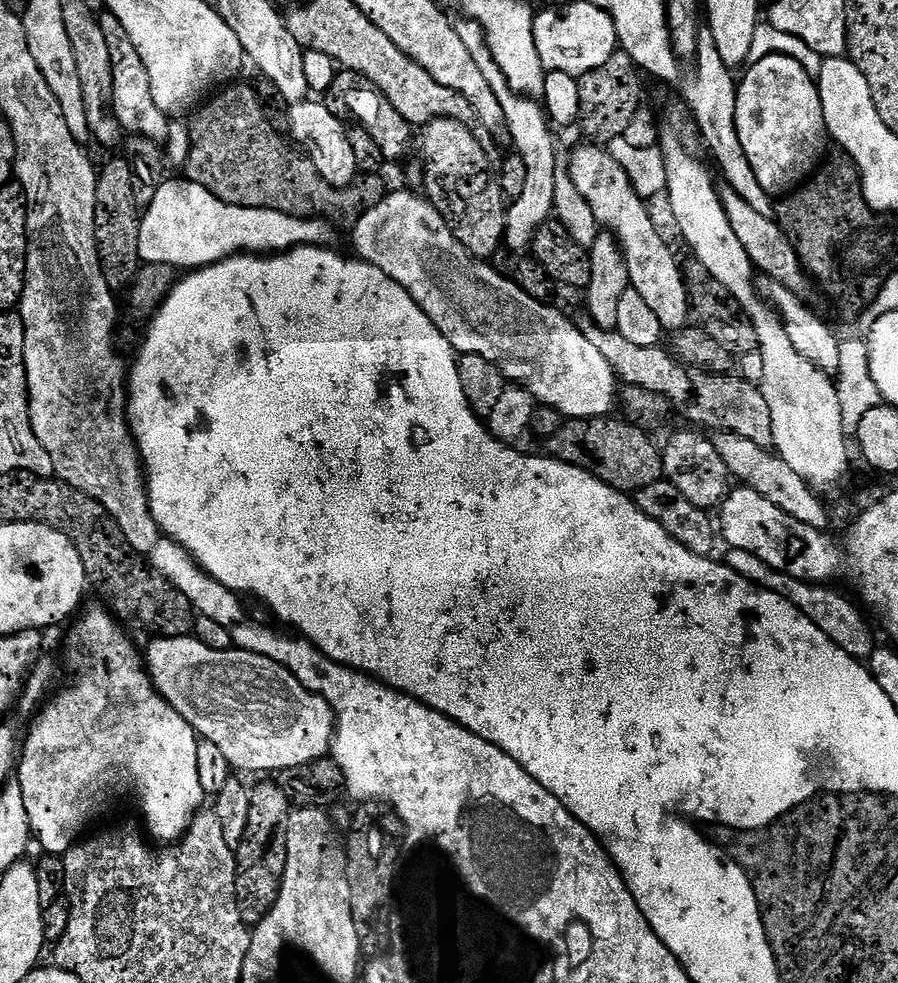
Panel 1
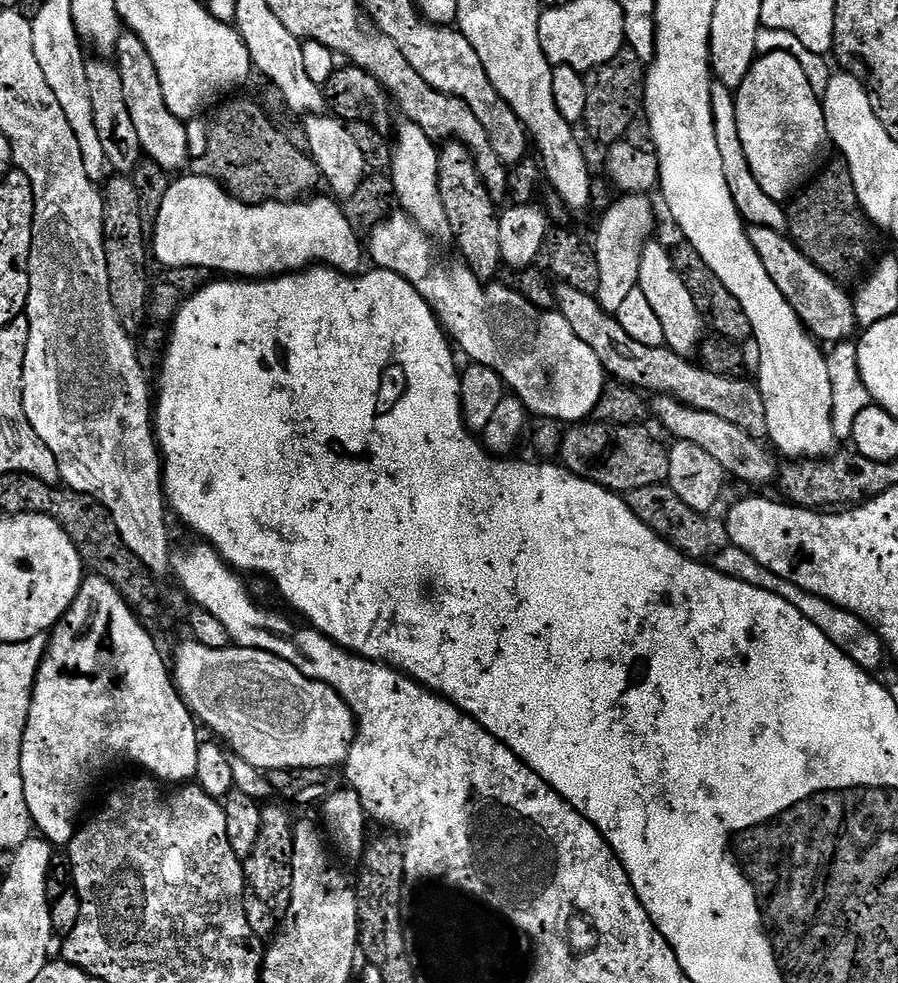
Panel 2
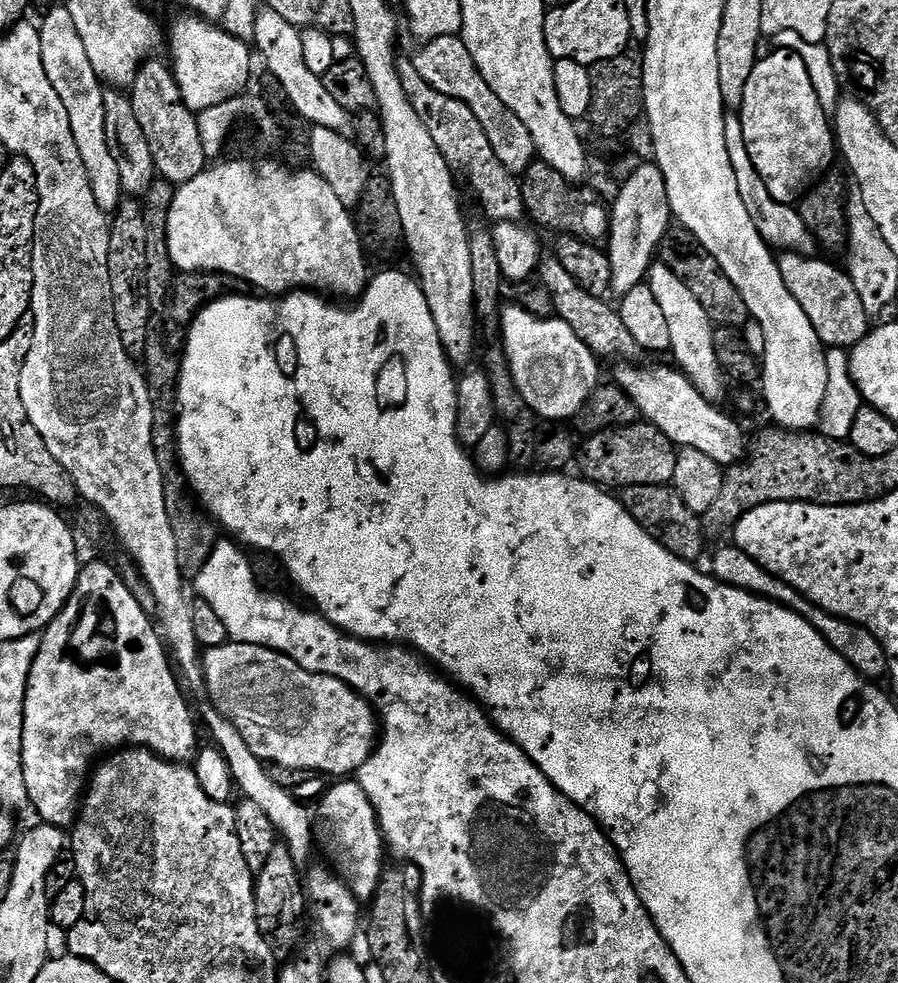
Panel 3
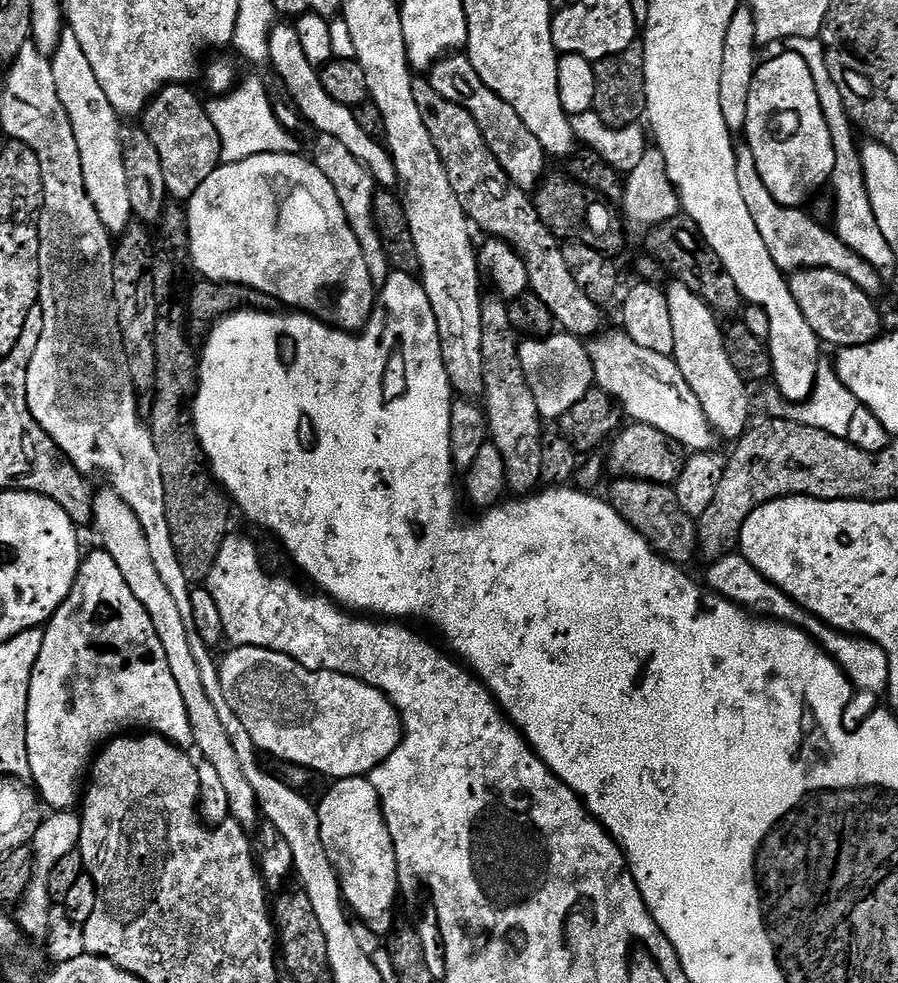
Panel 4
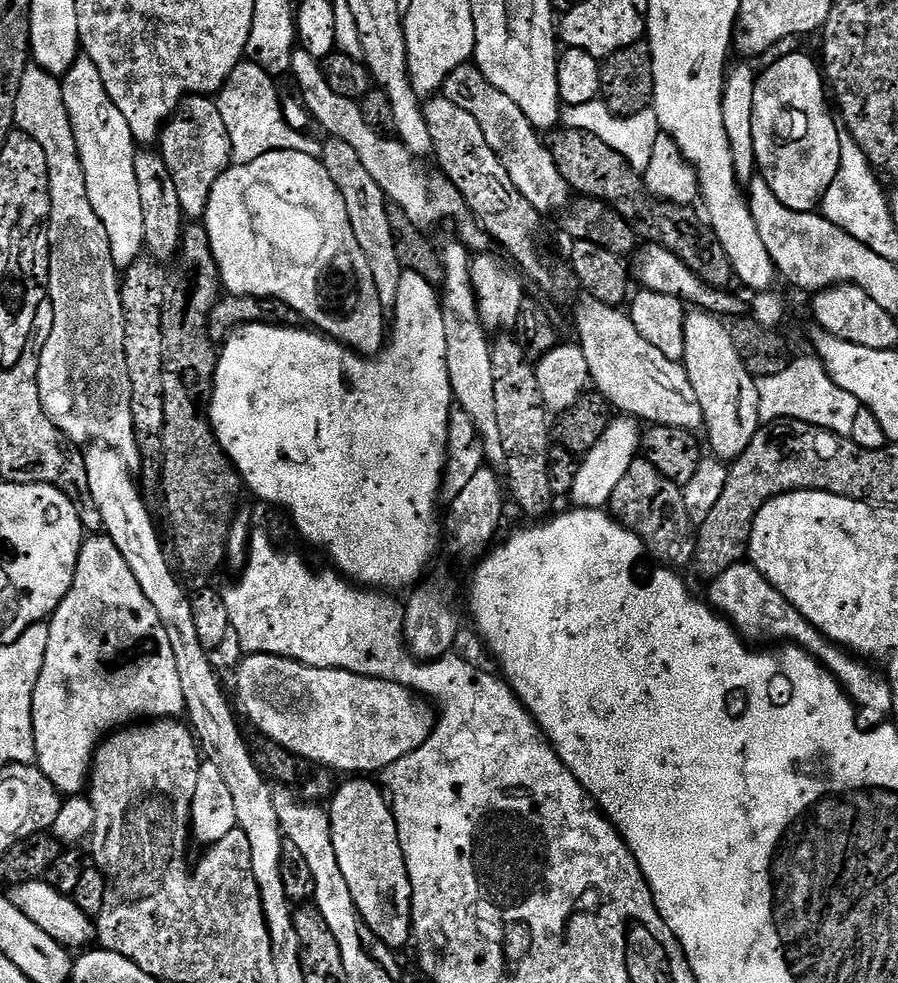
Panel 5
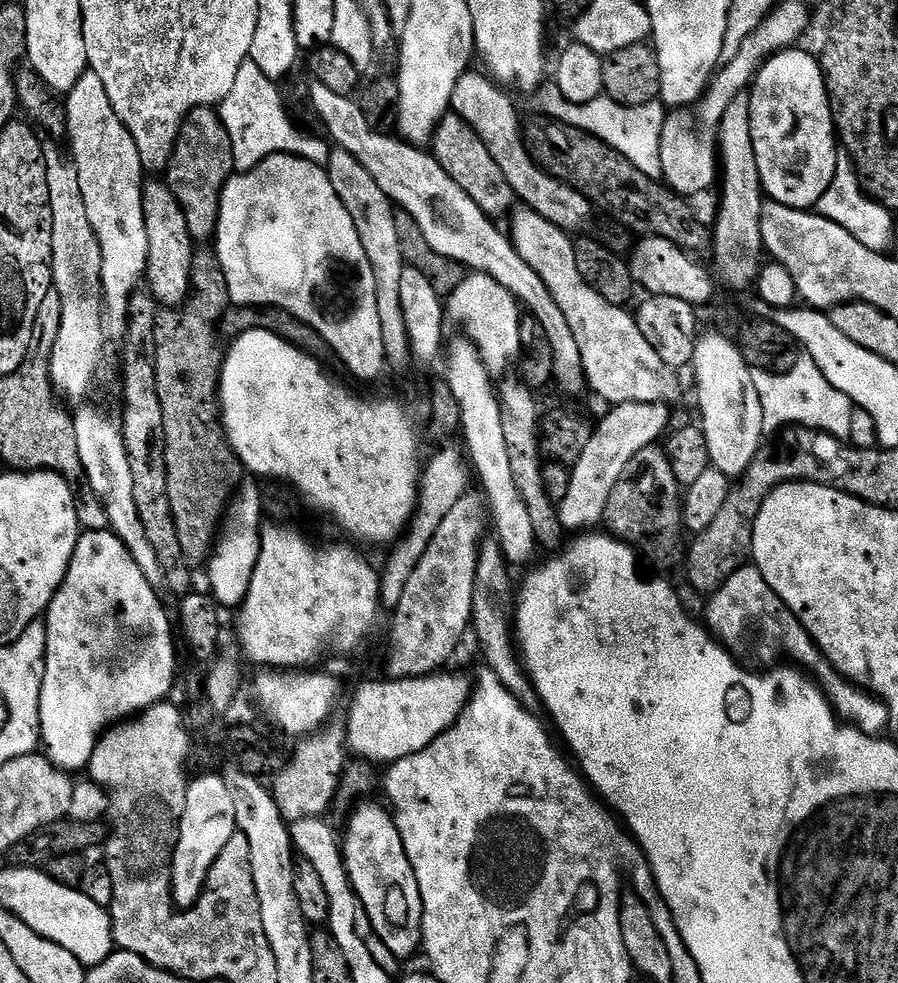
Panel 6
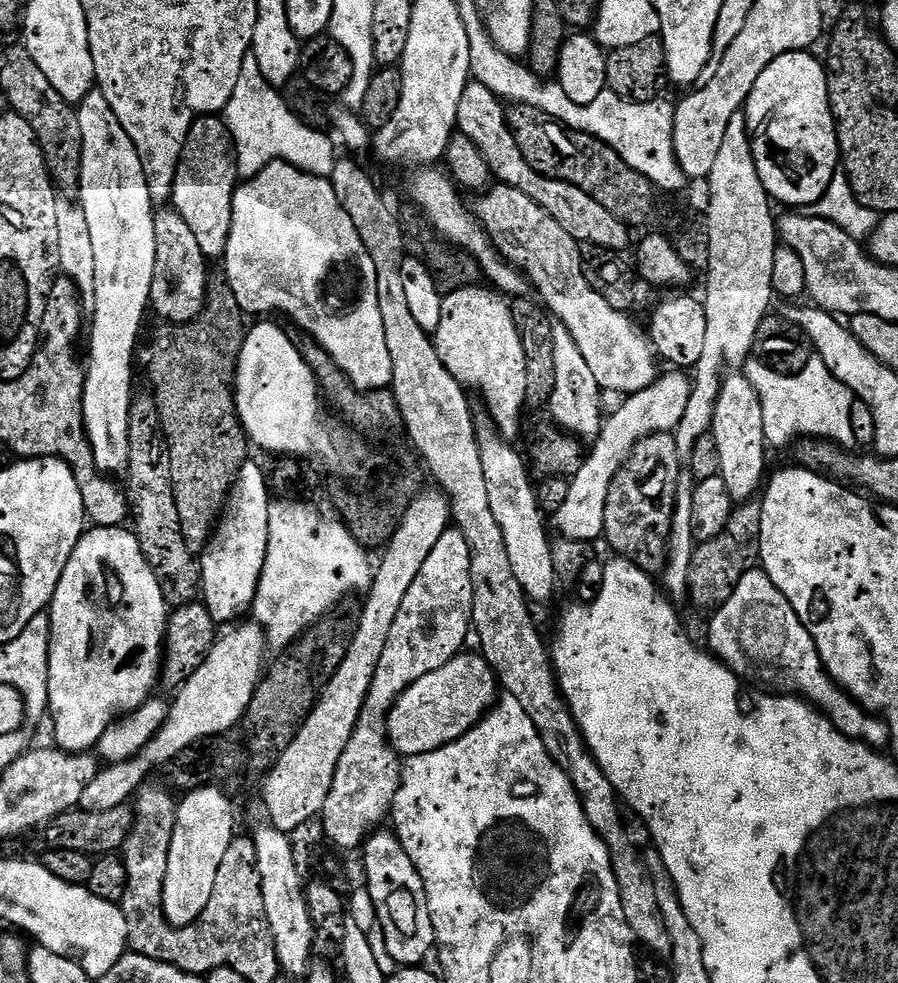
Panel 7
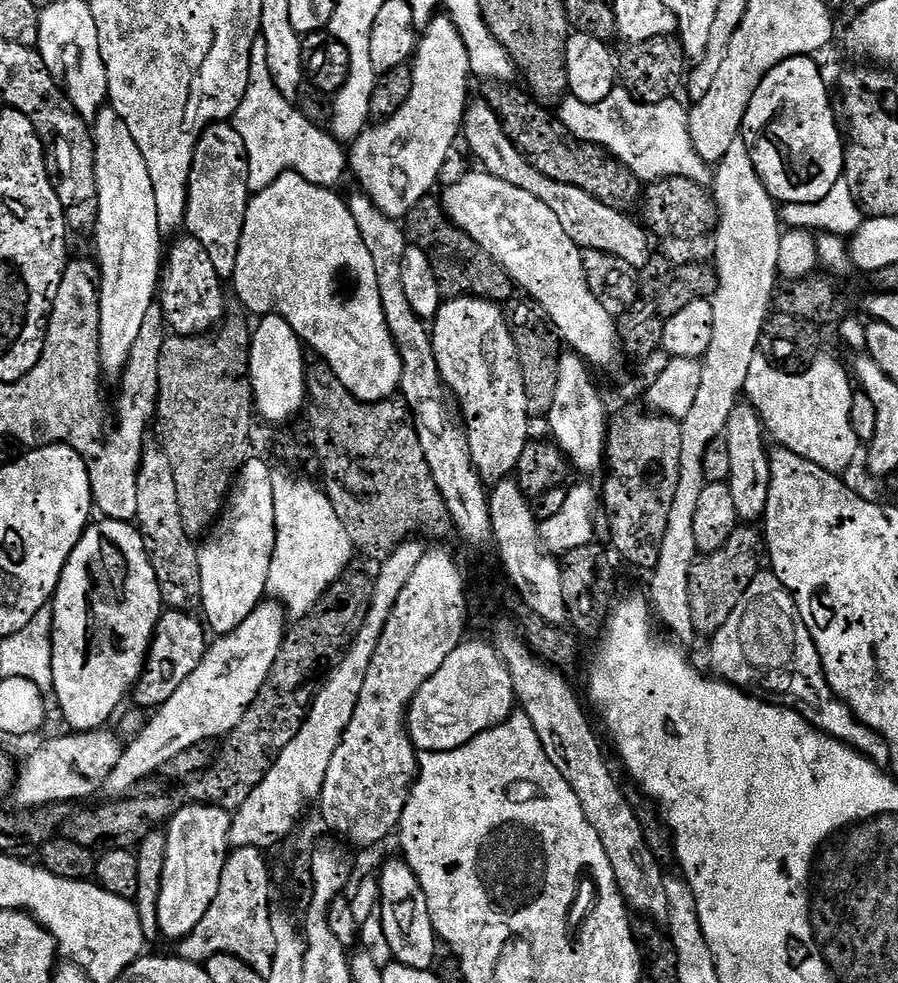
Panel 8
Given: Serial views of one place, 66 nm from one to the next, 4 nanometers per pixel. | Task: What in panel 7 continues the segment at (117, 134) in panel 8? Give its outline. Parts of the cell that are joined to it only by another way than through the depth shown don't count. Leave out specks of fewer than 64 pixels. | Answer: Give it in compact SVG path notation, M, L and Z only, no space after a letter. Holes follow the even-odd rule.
M93 90L86 94L84 101L78 105L78 115L80 118L80 125L82 126L82 158L80 159L80 183L78 185L78 193L80 192L79 203L86 214L86 226L90 226L90 242L94 245L94 307L96 310L92 314L92 337L88 340L88 360L86 356L86 375L84 377L84 430L88 434L88 444L92 448L94 454L94 462L96 463L96 471L101 474L116 474L112 472L123 473L128 467L128 415L132 409L132 401L134 399L134 391L132 392L132 359L136 356L136 343L140 340L140 327L144 324L144 311L147 313L150 308L150 282L154 282L154 218L156 213L154 211L154 201L150 194L150 186L146 182L146 174L142 170L142 158L138 158L138 150L134 146L134 142L130 142L130 134L126 134L126 130L122 126L122 122L118 122L118 114L114 114L114 110L110 106L110 102L106 102L106 94L99 90Z

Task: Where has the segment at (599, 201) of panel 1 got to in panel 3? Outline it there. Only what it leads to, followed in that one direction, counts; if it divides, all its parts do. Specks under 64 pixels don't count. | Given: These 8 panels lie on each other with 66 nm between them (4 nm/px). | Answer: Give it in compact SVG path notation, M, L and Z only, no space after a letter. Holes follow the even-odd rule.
M653 263L649 269L648 285L654 293L654 298L669 323L670 354L673 355L675 365L684 373L705 400L720 401L728 383L726 374L717 358L715 325L709 318L708 311L694 297L690 288L669 267L662 263Z

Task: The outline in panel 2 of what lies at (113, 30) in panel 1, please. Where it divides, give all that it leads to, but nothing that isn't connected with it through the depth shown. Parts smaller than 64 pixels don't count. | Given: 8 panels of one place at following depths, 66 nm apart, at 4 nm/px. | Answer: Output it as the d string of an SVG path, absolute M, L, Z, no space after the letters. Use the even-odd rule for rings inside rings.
M131 32L125 33L120 37L116 52L120 56L118 67L126 90L126 102L130 106L130 116L134 118L134 128L138 130L145 157L162 166L165 173L179 173L179 168L188 160L189 125L178 119L166 106L158 70L143 42Z

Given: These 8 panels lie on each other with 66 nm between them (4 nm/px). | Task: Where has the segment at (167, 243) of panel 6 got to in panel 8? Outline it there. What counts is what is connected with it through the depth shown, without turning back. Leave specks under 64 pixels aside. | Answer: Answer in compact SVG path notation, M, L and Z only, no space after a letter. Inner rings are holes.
M187 234L181 236L181 240L173 242L169 252L167 249L166 259L162 264L158 303L164 311L165 325L175 335L207 334L213 331L226 315L224 292L220 289L222 277L218 270L214 270L210 254L202 250L202 242Z

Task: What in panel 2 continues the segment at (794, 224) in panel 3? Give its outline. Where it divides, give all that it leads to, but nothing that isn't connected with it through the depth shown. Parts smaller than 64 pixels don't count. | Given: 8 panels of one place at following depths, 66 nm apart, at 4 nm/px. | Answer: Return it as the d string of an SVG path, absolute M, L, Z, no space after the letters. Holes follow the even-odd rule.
M716 84L712 89L712 113L716 119L718 134L718 150L722 153L722 170L726 170L726 182L730 186L730 194L738 206L741 216L749 225L758 228L769 228L775 232L784 232L788 227L788 214L785 205L779 200L770 198L762 186L758 186L758 178L750 170L750 162L746 162L746 154L742 150L742 138L738 138L738 118L736 117L736 97L733 89Z

